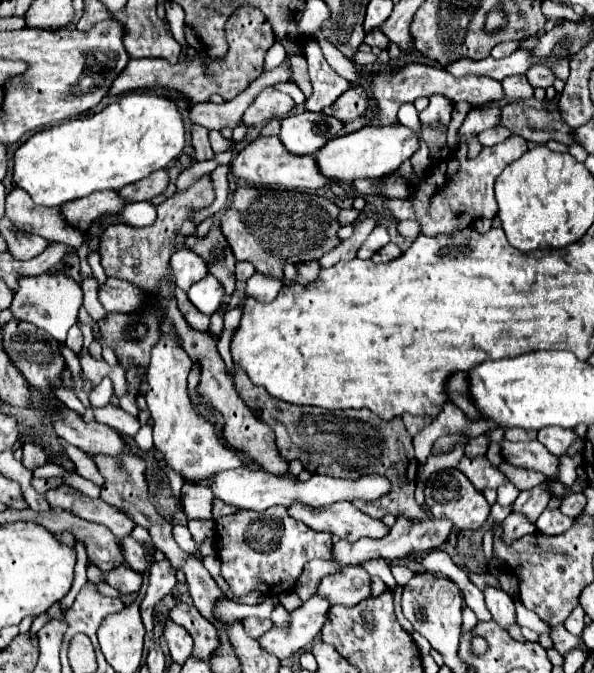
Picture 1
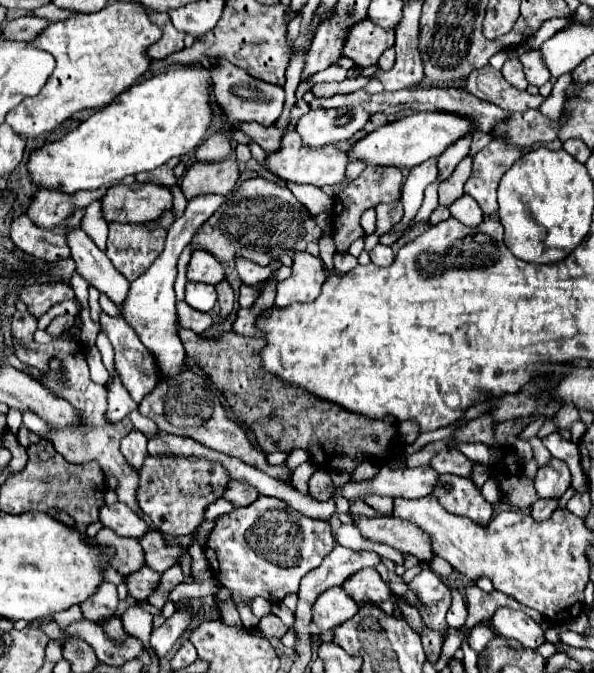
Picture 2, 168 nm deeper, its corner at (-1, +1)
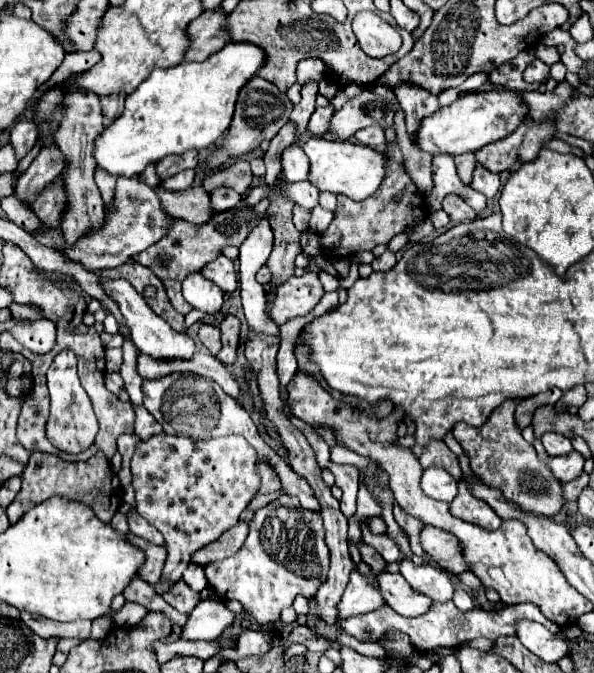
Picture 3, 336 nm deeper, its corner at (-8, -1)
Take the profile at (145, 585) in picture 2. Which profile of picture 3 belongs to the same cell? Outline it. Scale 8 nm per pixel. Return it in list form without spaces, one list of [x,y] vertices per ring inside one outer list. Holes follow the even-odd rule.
[[[180,580],[180,582],[176,582],[176,584],[172,586],[172,590],[166,594],[166,602],[168,602],[172,608],[190,614],[190,612],[194,610],[194,606],[200,602],[200,592],[194,592],[186,582]]]

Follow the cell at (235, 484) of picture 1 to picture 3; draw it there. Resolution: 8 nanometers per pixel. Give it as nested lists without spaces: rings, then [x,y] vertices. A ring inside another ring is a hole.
[[[426,468],[422,474],[422,490],[434,500],[452,502],[456,498],[458,480],[452,478],[444,468]]]

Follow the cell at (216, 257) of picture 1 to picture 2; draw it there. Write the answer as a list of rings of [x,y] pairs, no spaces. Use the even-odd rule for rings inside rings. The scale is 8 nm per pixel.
[[[227,280],[219,282],[217,286],[217,294],[219,294],[219,304],[221,304],[221,316],[225,318],[231,310],[233,310],[233,302],[235,302],[235,296],[233,296],[233,288],[229,286]]]

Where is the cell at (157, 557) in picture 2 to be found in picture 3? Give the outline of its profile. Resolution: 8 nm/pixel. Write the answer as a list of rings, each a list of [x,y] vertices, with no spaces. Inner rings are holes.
[[[238,522],[236,526],[232,526],[232,530],[224,532],[216,542],[198,550],[192,556],[192,562],[200,564],[200,566],[206,566],[208,562],[220,562],[220,560],[236,554],[240,550],[240,546],[244,544],[246,536],[248,536],[248,522]]]

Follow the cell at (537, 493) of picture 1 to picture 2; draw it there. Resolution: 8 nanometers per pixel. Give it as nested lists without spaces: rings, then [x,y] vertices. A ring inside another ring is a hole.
[[[551,460],[547,466],[539,468],[537,478],[535,478],[535,490],[539,498],[559,498],[567,492],[571,484],[571,472],[565,462],[561,460]]]

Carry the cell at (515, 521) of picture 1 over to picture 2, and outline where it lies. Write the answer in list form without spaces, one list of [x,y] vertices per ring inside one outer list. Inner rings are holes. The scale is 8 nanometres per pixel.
[[[537,500],[535,504],[529,506],[529,516],[537,522],[543,522],[547,520],[557,508],[557,500]]]

